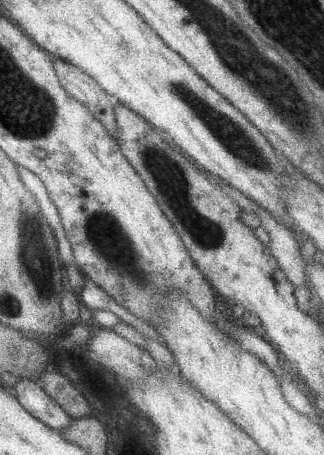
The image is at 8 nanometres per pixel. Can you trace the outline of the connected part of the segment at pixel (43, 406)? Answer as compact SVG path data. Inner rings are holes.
M20 378L13 387L13 396L21 407L35 419L52 430L65 429L71 420L63 410L36 384L28 378Z

